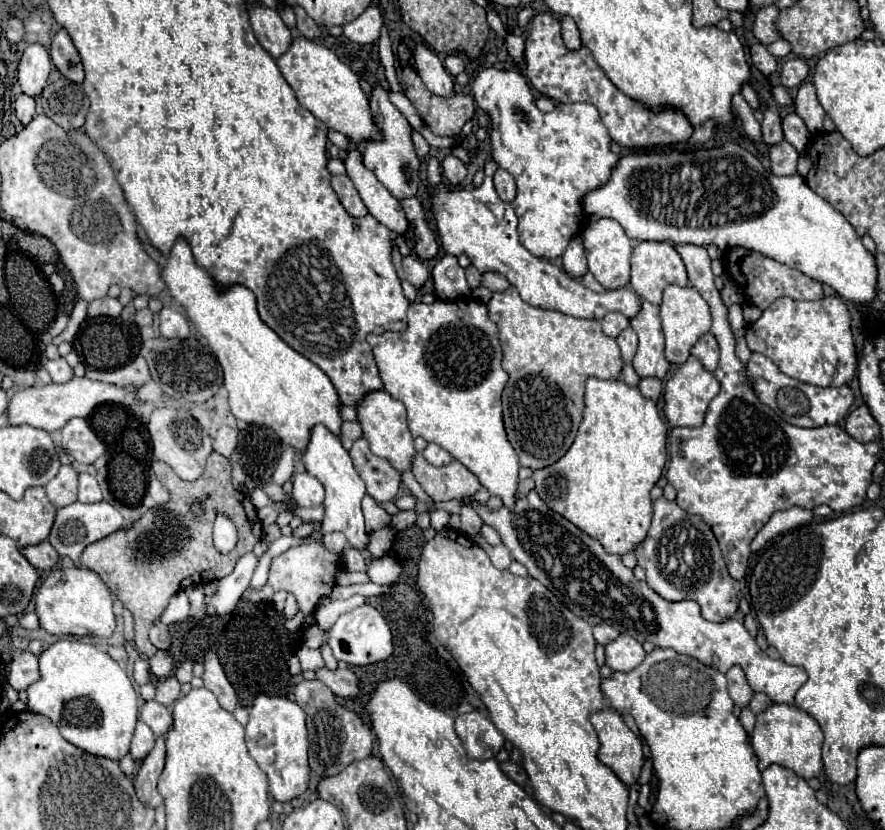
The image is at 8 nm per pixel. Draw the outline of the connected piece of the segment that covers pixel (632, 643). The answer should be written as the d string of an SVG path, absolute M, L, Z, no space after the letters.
M620 635L618 639L606 645L606 665L612 671L620 671L620 673L632 671L644 661L644 657L646 651L642 643L638 643L630 635Z

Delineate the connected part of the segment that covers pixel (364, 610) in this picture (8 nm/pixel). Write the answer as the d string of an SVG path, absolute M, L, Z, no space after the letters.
M366 603L350 613L344 613L334 623L334 627L328 633L328 645L332 647L332 653L338 661L344 661L348 665L370 665L384 661L392 655L392 633L384 617L372 605Z

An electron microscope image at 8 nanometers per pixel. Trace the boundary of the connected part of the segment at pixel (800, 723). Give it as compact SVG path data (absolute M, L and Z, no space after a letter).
M772 703L766 711L762 711L756 717L756 727L750 735L750 743L758 755L758 767L760 771L768 769L770 765L780 765L784 769L794 771L798 777L810 779L818 777L822 771L822 729L806 711L800 711L798 707L786 705L786 703Z

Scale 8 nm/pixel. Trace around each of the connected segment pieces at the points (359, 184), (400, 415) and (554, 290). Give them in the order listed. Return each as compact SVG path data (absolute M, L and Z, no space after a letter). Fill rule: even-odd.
M358 149L348 151L344 165L346 165L346 175L352 179L364 205L368 207L368 213L388 229L406 235L408 221L400 207L400 201L386 191L386 187L376 179L376 175L370 169L366 169Z
M372 391L368 395L364 395L362 403L358 405L358 417L360 417L360 425L364 429L364 439L370 443L370 449L374 455L390 461L390 465L398 471L410 471L412 463L414 463L414 437L406 425L406 407L392 399L386 391Z
M494 183L488 185L484 191L482 185L474 191L450 191L446 185L438 185L430 189L432 197L432 209L436 217L436 229L440 243L448 255L466 255L472 265L480 273L500 273L504 275L510 285L514 285L520 293L520 297L530 303L532 307L546 309L546 311L560 311L570 317L582 317L582 319L602 319L610 311L622 311L628 319L634 319L640 311L640 297L628 287L594 293L588 287L584 287L578 279L570 277L564 269L556 267L554 263L546 259L534 257L530 251L526 251L518 239L518 219L512 211L512 207L502 201L494 189ZM496 207L504 207L504 217L500 219L496 215Z

